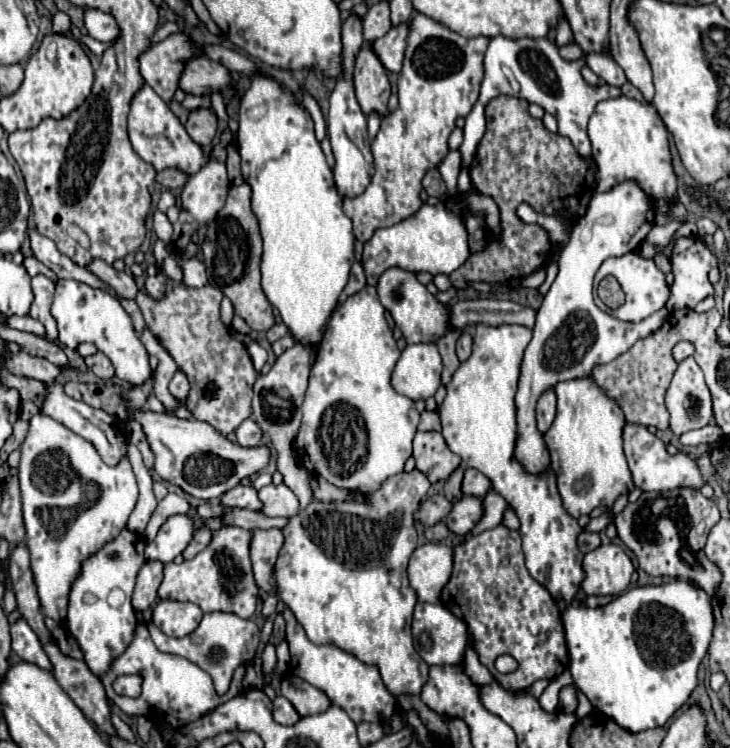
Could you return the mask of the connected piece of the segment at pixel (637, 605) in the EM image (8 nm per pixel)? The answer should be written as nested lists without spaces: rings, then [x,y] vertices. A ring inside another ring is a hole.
[[[670,579],[662,585],[634,587],[618,595],[606,607],[566,607],[562,611],[568,653],[572,649],[570,673],[588,701],[628,731],[646,731],[666,721],[688,701],[698,685],[698,667],[708,653],[714,629],[712,599],[688,581]]]

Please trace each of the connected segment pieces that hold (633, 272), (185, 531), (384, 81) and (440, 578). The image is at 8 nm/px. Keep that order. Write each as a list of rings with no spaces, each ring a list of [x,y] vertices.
[[[630,251],[630,253],[620,255],[620,257],[610,257],[610,259],[606,259],[606,261],[600,265],[600,269],[598,269],[596,277],[594,277],[594,287],[598,287],[598,283],[600,283],[604,277],[608,277],[608,275],[616,277],[618,283],[620,283],[620,287],[622,287],[622,291],[626,293],[624,305],[620,305],[618,309],[610,309],[610,307],[606,307],[606,305],[598,299],[596,293],[594,293],[594,299],[596,299],[596,305],[598,305],[602,311],[614,315],[616,319],[622,319],[622,321],[642,321],[642,319],[650,317],[652,313],[656,313],[658,309],[662,309],[662,307],[666,305],[668,297],[670,297],[670,287],[666,285],[664,273],[654,265],[654,261],[644,259],[644,257],[638,255],[636,251]]]
[[[170,515],[160,527],[154,541],[146,545],[146,559],[158,559],[162,563],[174,561],[194,535],[194,519],[188,515]]]
[[[364,43],[356,55],[354,87],[358,103],[366,115],[370,111],[378,111],[380,115],[388,113],[386,105],[390,97],[390,83],[386,77],[386,69],[370,43]]]
[[[426,543],[412,553],[408,561],[408,577],[418,601],[440,603],[438,595],[452,573],[452,555],[452,547],[442,543]]]

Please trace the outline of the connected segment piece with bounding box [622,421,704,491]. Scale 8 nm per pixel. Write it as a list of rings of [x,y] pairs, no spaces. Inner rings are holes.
[[[626,421],[622,439],[624,439],[624,453],[628,459],[628,467],[632,471],[632,477],[638,489],[642,491],[666,491],[666,489],[676,489],[676,487],[700,489],[704,485],[698,465],[692,459],[688,459],[684,453],[676,453],[674,457],[668,455],[666,443],[658,439],[654,433],[650,433],[646,427]]]

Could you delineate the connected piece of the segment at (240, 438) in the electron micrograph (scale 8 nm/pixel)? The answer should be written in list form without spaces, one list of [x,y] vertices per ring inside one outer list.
[[[248,417],[236,429],[236,441],[244,447],[256,447],[262,441],[262,429],[258,427],[258,423],[254,423],[254,419]]]

